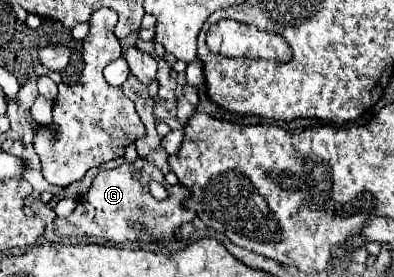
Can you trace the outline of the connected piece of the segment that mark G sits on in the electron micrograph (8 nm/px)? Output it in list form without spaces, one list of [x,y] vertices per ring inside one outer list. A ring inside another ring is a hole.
[[[137,159],[135,163],[123,163],[111,171],[99,171],[93,179],[91,189],[77,199],[77,207],[69,217],[57,217],[53,221],[53,229],[59,237],[95,237],[111,243],[173,243],[175,233],[183,223],[191,223],[195,213],[185,207],[185,199],[189,197],[189,189],[181,183],[169,185],[163,173],[149,163],[147,159]],[[133,167],[143,169],[143,179],[135,181],[131,177]],[[149,181],[161,181],[165,189],[169,189],[169,197],[165,201],[155,201],[149,193]]]

